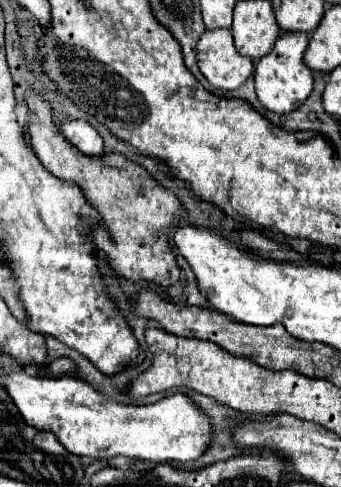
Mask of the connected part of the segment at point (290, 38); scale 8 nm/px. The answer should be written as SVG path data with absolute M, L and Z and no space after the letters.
M283 34L271 54L263 56L255 68L255 90L259 102L277 114L289 114L297 106L301 106L309 94L313 92L313 70L303 62L303 54L307 50L309 36L307 34Z

